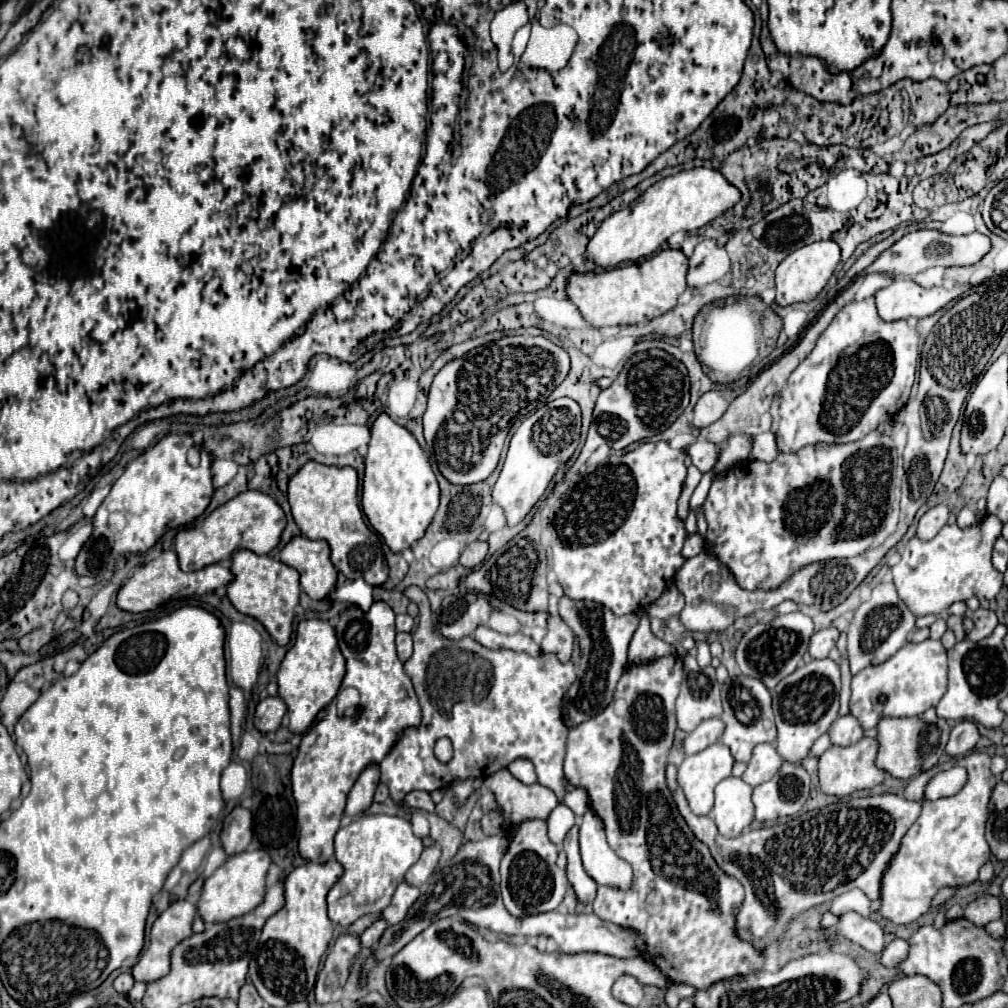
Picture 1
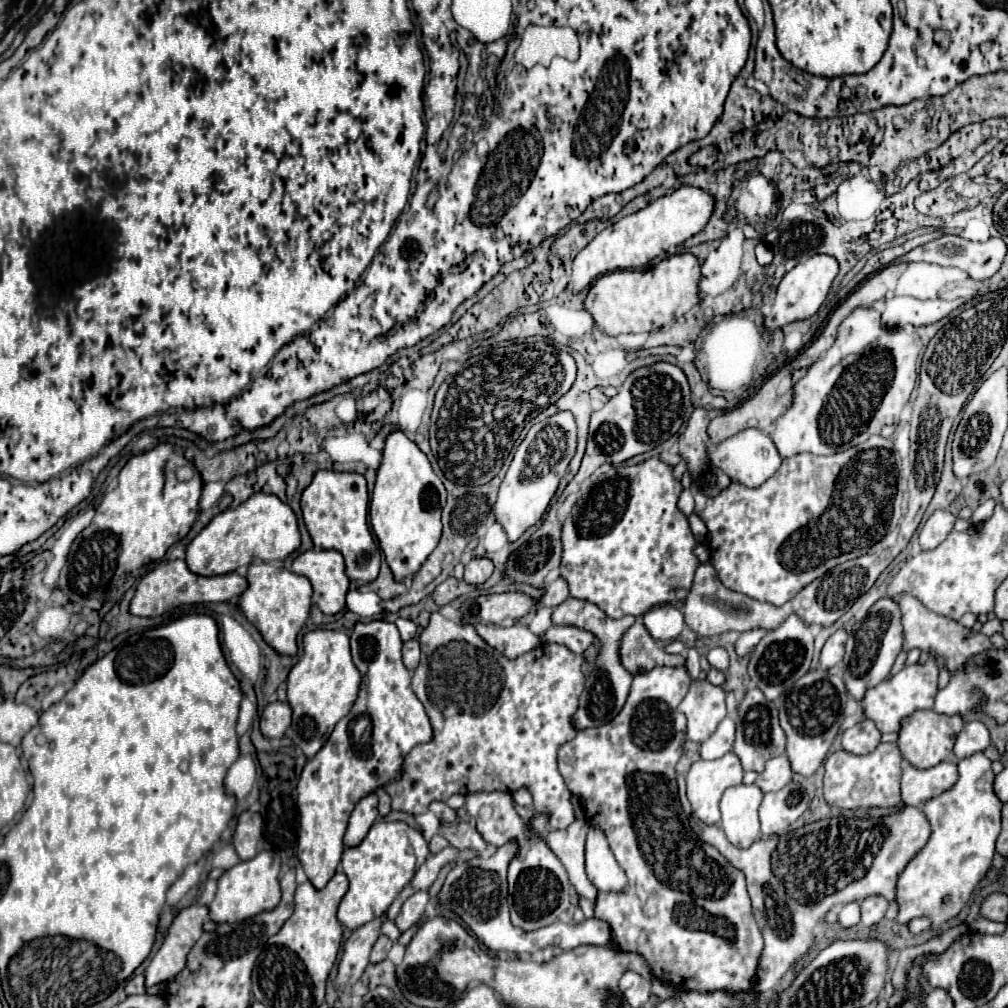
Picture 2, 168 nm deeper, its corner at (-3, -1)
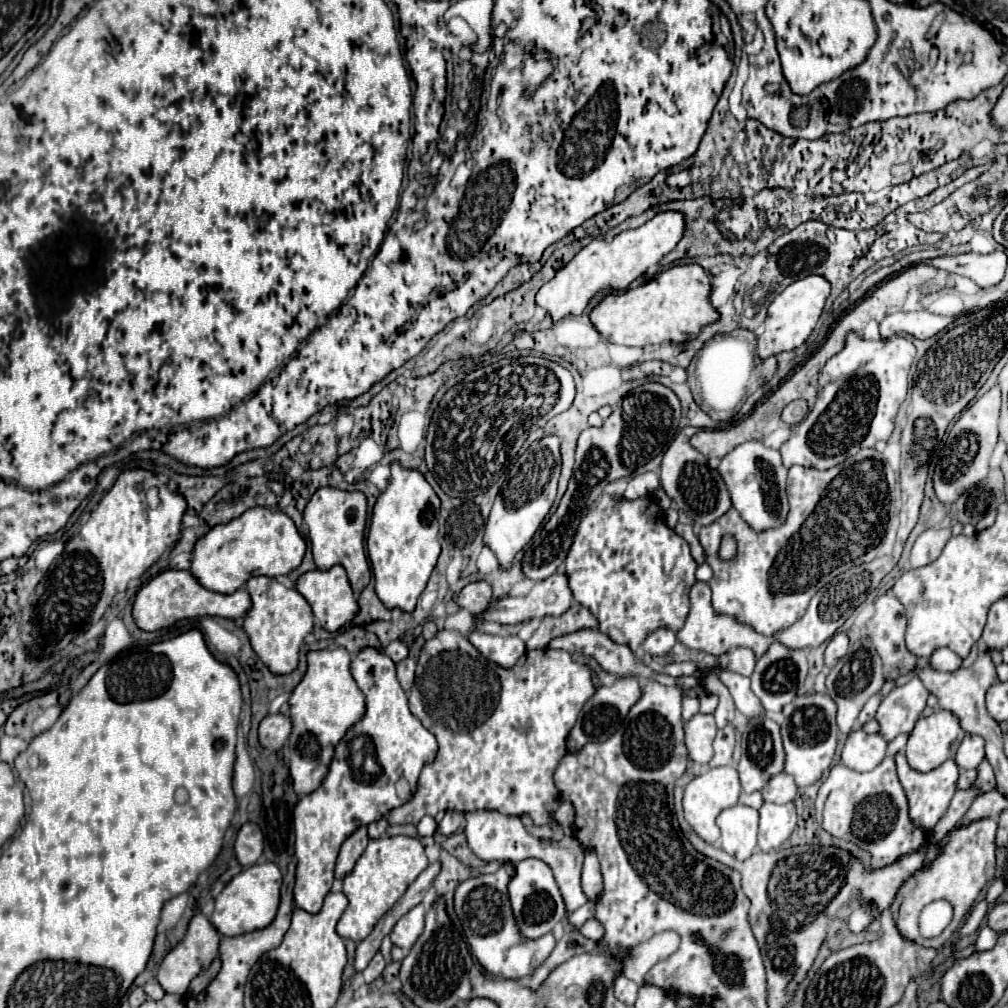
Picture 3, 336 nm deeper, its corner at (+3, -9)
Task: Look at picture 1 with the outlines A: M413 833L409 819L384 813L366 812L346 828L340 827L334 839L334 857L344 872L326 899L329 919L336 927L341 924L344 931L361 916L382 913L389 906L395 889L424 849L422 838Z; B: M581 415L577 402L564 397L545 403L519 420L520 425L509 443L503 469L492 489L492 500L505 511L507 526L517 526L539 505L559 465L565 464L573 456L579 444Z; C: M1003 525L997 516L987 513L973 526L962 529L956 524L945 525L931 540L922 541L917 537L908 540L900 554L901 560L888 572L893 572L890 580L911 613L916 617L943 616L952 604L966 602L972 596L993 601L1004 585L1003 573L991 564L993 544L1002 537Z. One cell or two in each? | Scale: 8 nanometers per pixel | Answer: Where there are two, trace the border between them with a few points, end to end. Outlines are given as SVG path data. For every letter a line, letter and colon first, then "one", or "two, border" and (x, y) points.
A: one
B: one
C: one

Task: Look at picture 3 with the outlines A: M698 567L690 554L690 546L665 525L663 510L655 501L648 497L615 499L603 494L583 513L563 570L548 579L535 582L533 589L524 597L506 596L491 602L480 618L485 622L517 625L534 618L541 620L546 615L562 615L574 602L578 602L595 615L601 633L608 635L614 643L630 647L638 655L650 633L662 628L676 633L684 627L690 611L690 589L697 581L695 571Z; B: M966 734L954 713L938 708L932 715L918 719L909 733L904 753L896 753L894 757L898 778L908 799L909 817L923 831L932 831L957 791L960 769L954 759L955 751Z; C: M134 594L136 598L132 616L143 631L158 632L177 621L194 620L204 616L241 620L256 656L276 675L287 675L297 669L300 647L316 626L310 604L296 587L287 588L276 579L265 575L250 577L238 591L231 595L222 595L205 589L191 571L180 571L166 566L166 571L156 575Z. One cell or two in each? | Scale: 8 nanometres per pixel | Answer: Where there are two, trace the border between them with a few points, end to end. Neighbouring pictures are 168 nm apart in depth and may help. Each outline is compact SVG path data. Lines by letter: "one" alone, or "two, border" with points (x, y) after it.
A: two, border (563, 570), (568, 586), (575, 601)
B: two, border (904, 753), (907, 762), (913, 768), (922, 772), (933, 769), (949, 757), (953, 759)
C: two, border (245, 586), (244, 588), (251, 598), (251, 606), (241, 620)

